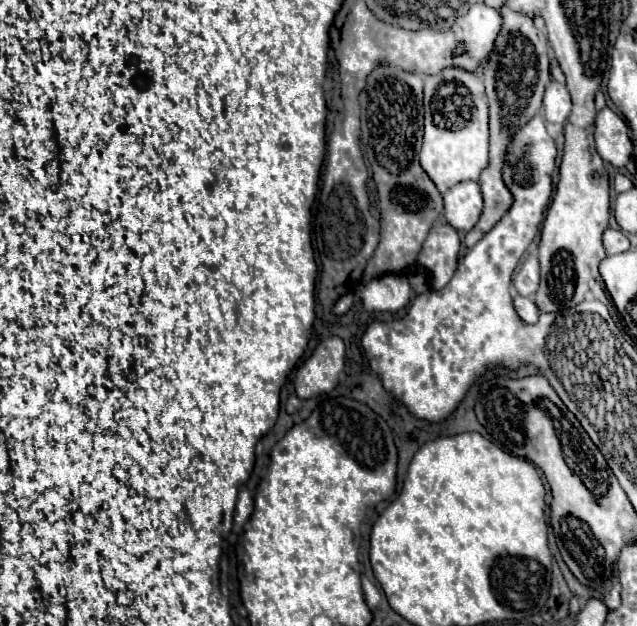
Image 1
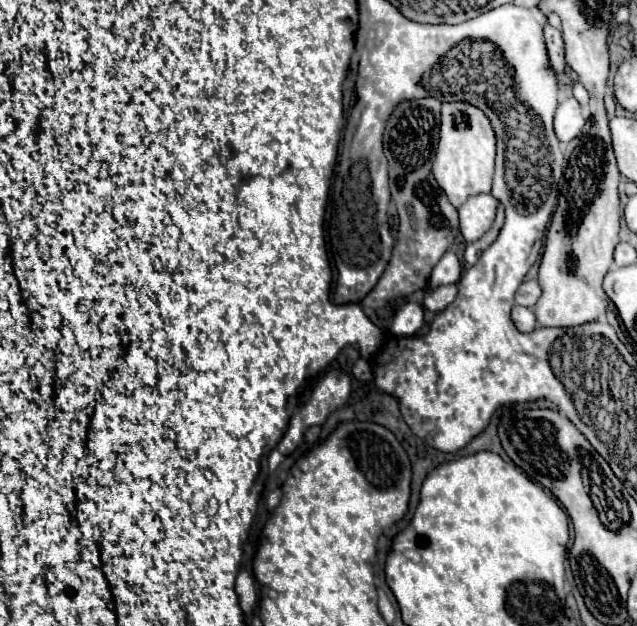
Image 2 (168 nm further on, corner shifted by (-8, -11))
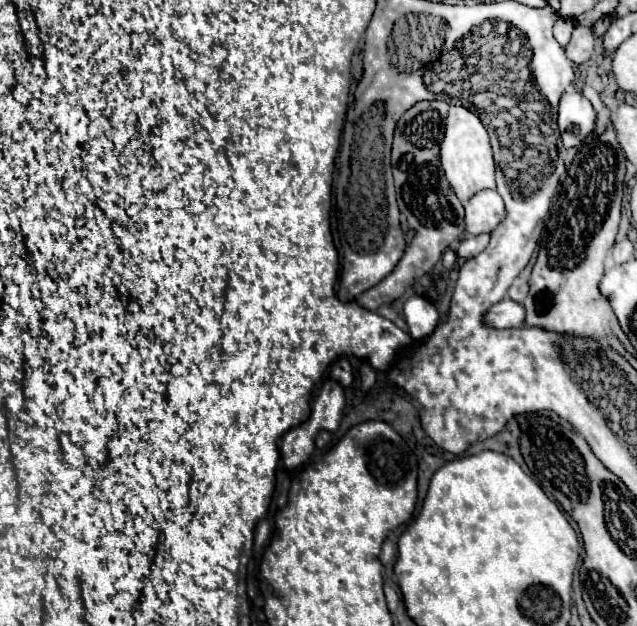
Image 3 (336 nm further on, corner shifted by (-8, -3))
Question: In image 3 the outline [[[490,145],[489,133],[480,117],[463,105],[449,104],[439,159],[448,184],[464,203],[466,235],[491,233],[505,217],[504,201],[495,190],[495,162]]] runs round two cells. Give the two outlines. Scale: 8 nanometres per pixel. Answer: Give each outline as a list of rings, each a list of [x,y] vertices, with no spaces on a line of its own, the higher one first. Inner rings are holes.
[[[449,104],[445,134],[440,145],[441,167],[452,191],[465,203],[478,191],[495,189],[495,162],[489,133],[480,117],[463,105]]]
[[[495,189],[478,191],[463,204],[463,207],[466,235],[491,233],[505,217],[504,201]]]

